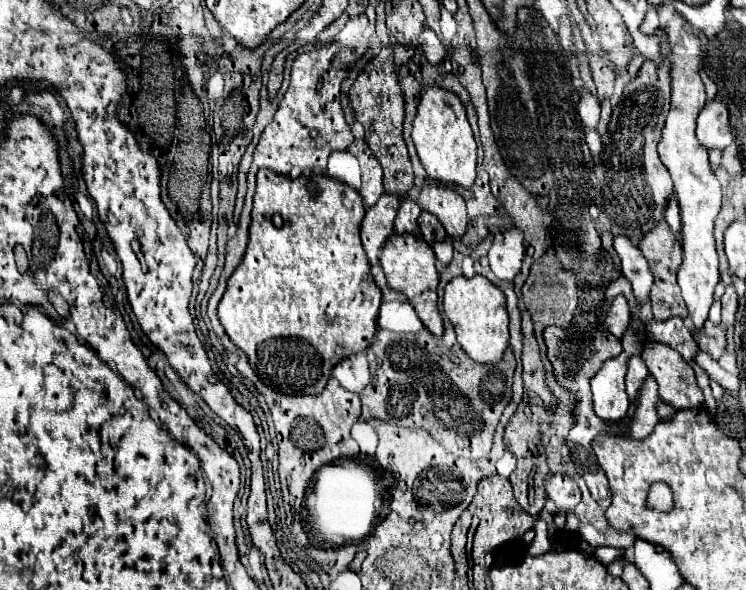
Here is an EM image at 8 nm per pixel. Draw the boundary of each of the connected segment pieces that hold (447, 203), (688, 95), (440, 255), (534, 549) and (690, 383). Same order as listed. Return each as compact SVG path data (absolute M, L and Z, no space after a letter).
M425 185L417 193L415 201L423 211L433 213L443 223L449 237L455 239L465 233L467 227L465 199L455 189L443 185Z
M673 13L673 19L665 25L667 41L669 41L669 75L671 75L671 109L667 115L667 123L663 129L663 139L659 143L659 157L669 169L675 195L681 207L681 221L683 221L683 265L677 271L677 281L683 293L683 299L689 309L689 319L693 327L701 331L705 327L709 307L713 303L713 291L719 281L719 255L715 251L715 237L713 225L715 217L721 209L721 185L713 175L707 159L707 149L695 137L695 121L705 105L705 87L699 77L701 65L701 43L699 37L689 31L689 23L679 15Z
M445 239L441 243L433 243L433 251L437 255L437 259L443 263L443 265L449 265L451 259L453 259L453 245L451 245L451 239Z
M537 519L537 525L535 525L535 541L529 545L529 553L531 555L543 555L551 551L551 541L547 537L547 525L545 521Z
M647 343L641 353L649 373L659 383L659 397L673 409L703 405L703 391L695 381L691 365L673 349Z

